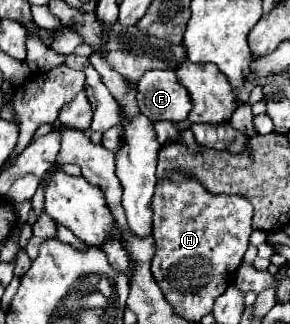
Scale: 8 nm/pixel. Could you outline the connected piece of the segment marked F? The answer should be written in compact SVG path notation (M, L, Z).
M173 70L145 72L137 82L137 104L149 120L181 122L193 104L187 90L177 82Z

